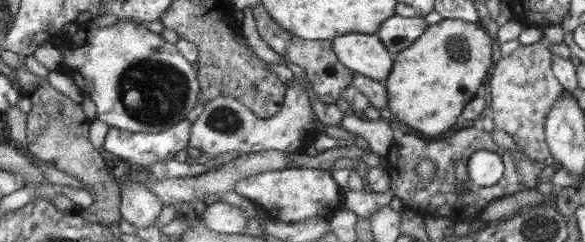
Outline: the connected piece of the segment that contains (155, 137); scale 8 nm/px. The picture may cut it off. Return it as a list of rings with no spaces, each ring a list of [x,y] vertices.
[[[181,120],[157,133],[128,132],[108,127],[103,148],[129,165],[148,168],[150,164],[172,160],[176,152],[187,148],[190,136],[191,122],[188,120]]]

